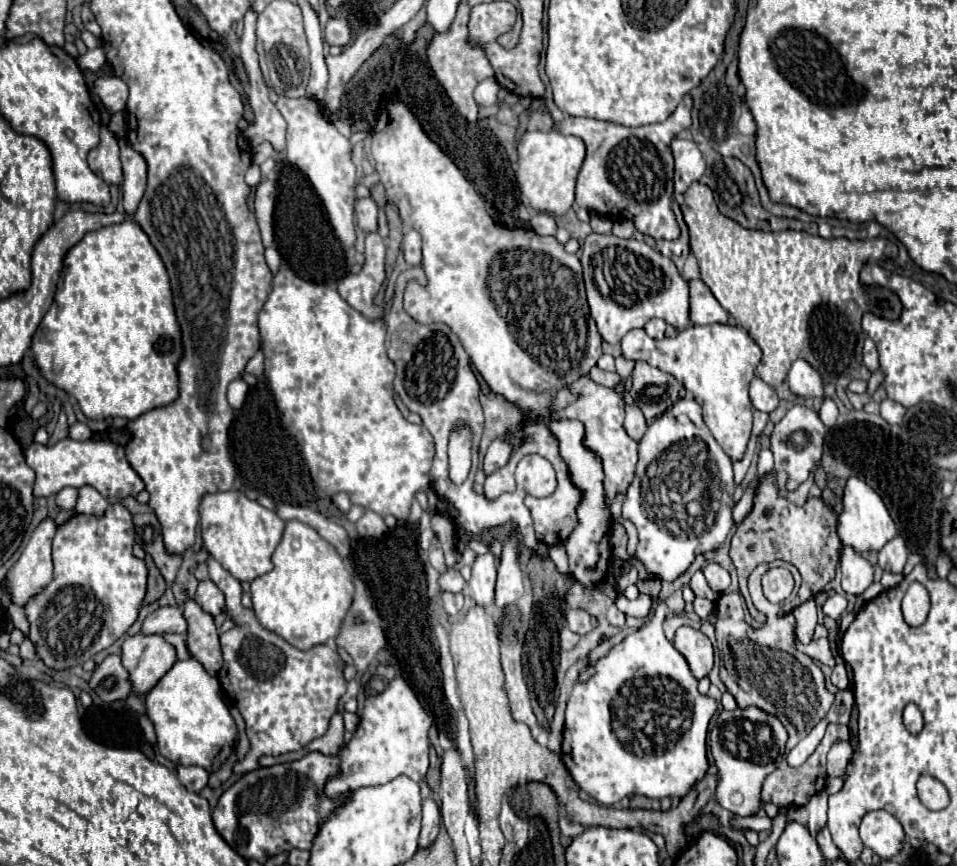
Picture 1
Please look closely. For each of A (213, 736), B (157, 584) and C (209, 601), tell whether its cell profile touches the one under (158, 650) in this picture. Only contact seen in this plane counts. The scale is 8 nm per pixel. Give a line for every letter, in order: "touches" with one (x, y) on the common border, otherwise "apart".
A: touches (162, 676)
B: apart
C: apart

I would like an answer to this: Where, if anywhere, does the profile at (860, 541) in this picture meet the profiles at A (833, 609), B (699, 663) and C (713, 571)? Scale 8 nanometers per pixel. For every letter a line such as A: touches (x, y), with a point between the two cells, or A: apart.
A: apart
B: apart
C: apart

